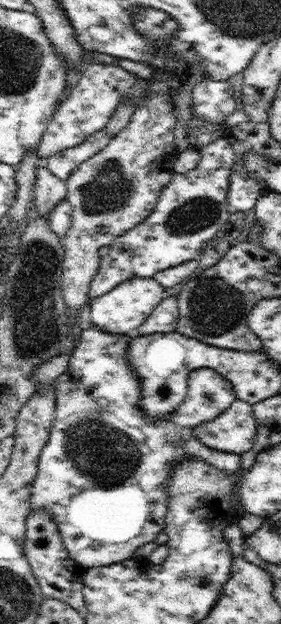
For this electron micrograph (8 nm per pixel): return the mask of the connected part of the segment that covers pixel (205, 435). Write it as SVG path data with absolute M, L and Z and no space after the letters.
M235 399L219 417L199 423L193 434L209 448L241 455L253 446L257 436L253 405Z

